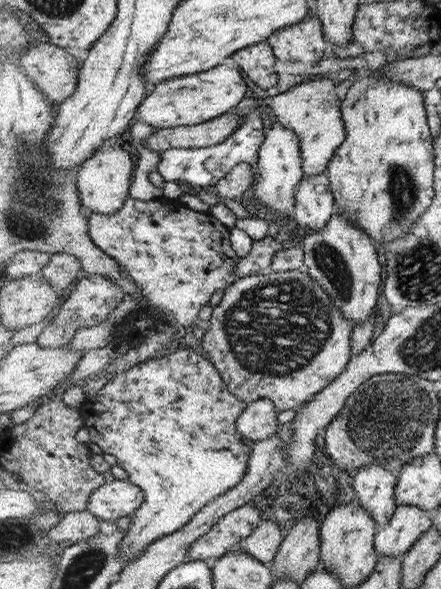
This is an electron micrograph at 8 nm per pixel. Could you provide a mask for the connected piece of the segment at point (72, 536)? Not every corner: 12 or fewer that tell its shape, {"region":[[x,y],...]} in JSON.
{"region":[[65,512],[47,532],[57,546],[101,534],[93,512]]}

